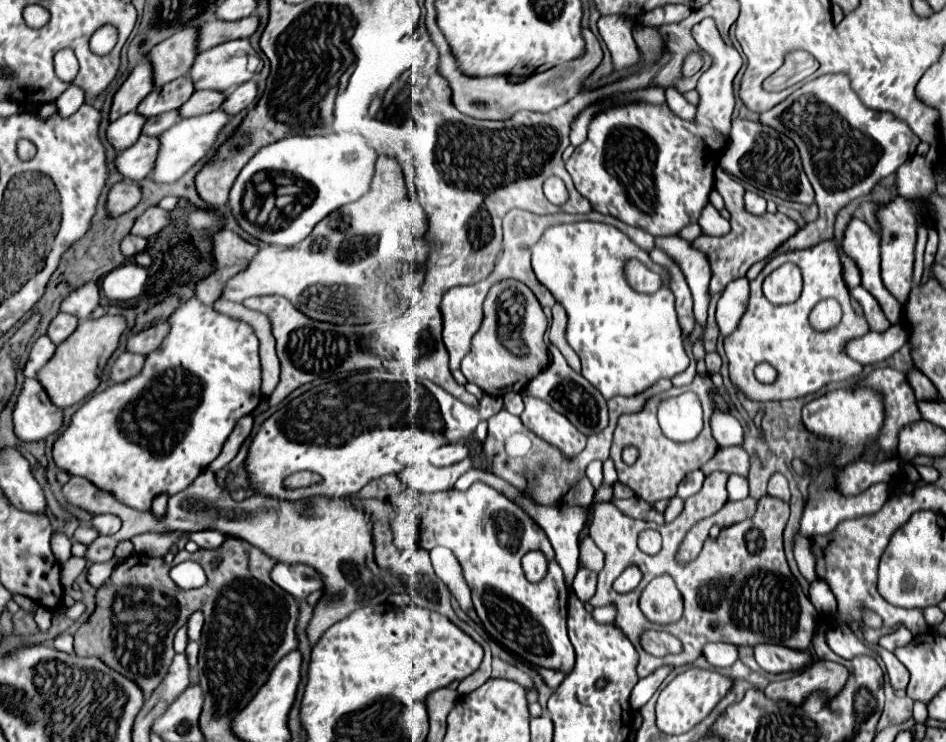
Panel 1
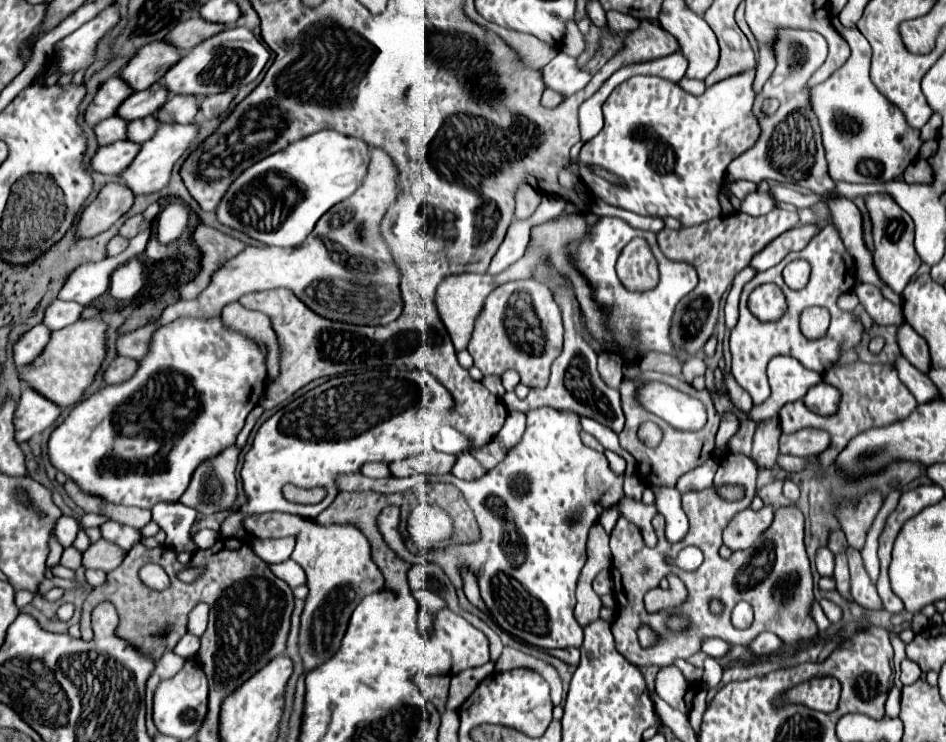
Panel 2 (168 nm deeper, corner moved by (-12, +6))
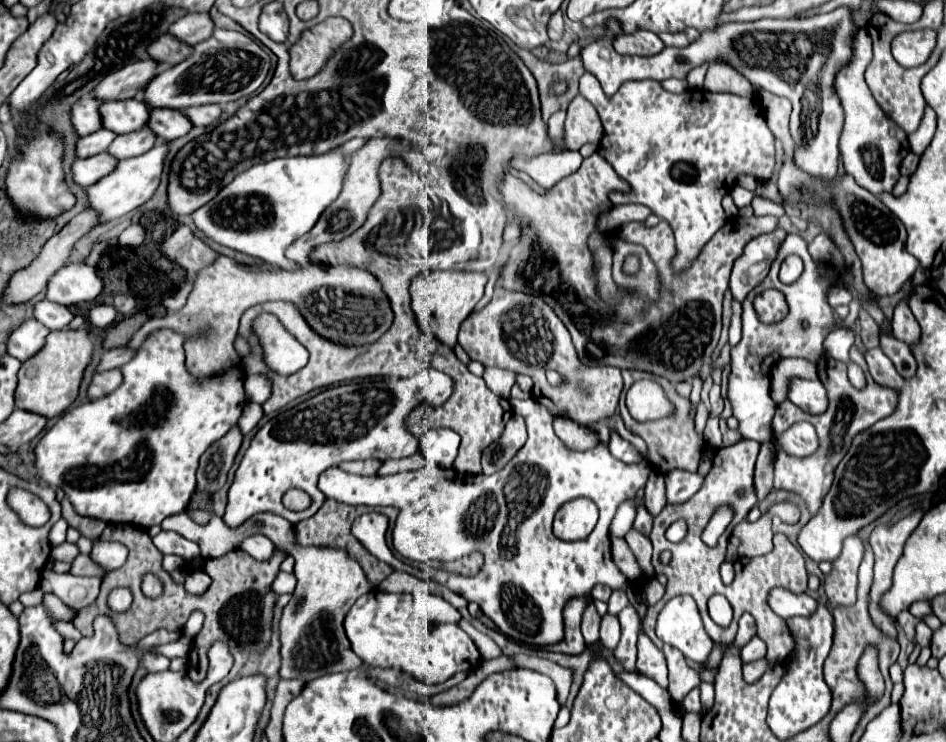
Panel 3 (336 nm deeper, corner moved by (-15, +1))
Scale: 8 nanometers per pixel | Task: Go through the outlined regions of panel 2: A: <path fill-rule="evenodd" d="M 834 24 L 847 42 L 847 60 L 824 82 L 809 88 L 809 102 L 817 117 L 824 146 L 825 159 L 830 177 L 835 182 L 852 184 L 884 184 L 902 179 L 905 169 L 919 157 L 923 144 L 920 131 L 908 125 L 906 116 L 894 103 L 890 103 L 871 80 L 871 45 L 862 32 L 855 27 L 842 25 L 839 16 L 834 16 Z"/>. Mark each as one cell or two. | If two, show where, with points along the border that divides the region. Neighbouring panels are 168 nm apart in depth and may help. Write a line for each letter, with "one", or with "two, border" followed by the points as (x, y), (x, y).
A: one

